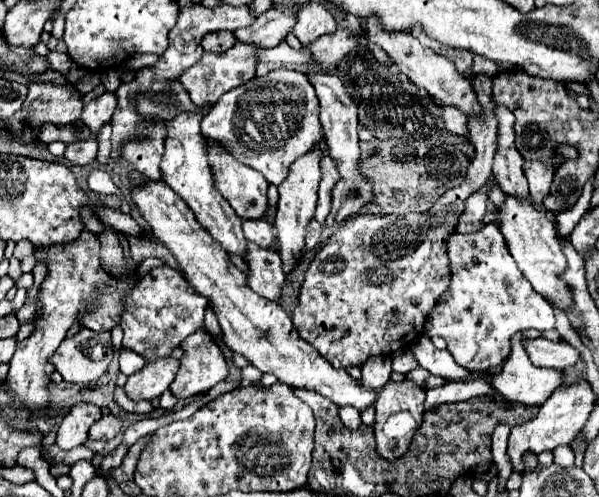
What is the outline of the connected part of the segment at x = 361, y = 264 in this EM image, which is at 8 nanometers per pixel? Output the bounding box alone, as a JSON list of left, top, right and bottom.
[292,74,498,368]

